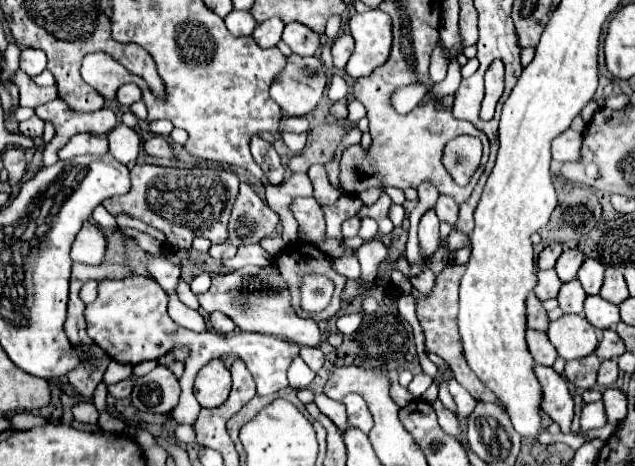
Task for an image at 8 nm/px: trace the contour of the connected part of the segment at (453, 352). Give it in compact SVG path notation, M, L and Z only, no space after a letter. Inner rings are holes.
M452 265L452 267L444 267L438 275L436 275L436 283L432 287L432 291L428 295L422 295L416 287L412 287L410 295L414 297L416 303L416 317L420 321L422 333L424 333L424 345L426 345L426 353L434 353L442 359L448 361L448 365L454 371L456 381L476 399L476 401L484 401L484 403L496 403L500 405L500 401L496 401L496 395L486 389L486 385L468 369L468 363L462 355L462 345L460 345L460 335L458 335L458 327L456 327L456 315L458 315L458 285L460 285L460 277L464 273L464 265Z

